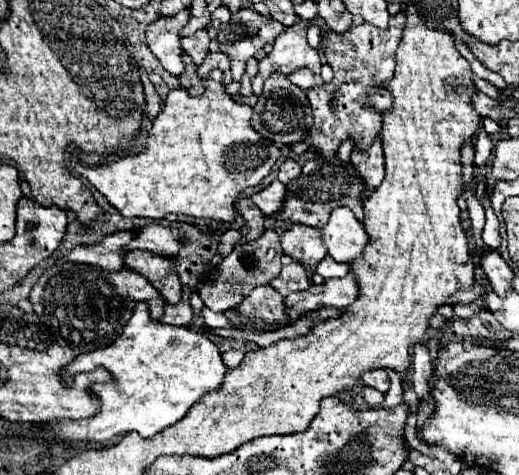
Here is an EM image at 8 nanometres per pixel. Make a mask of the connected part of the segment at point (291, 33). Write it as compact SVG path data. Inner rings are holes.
M300 20L274 40L272 52L258 62L258 74L264 80L270 78L272 72L286 76L298 68L310 68L312 72L320 74L320 58L318 52L306 42L306 28L308 22Z

